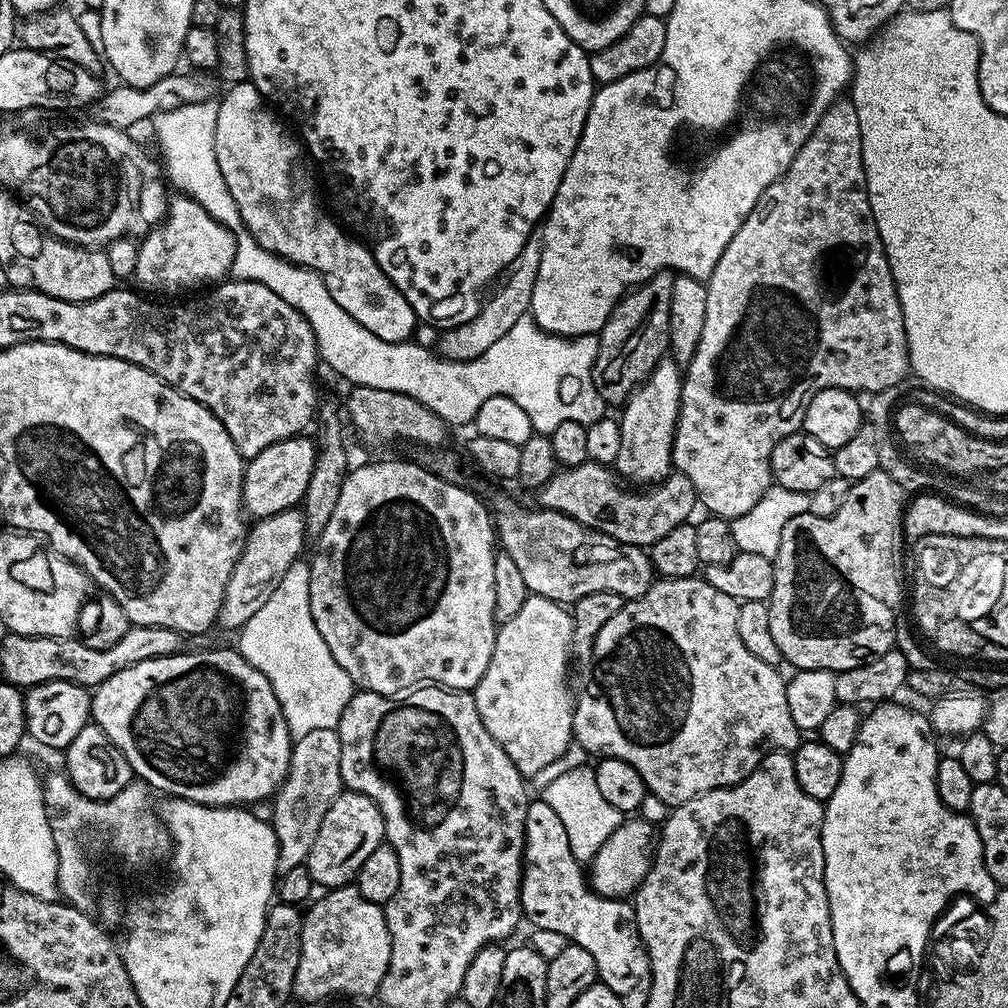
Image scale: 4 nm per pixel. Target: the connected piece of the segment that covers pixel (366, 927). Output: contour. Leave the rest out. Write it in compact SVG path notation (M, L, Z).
M355 886L334 888L323 895L307 909L309 912L303 913L298 970L292 983L295 999L375 997L390 966L390 930L386 926L383 907L362 898Z

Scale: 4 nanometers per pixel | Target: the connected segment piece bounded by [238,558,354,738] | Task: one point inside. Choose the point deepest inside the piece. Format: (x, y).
(312, 689)

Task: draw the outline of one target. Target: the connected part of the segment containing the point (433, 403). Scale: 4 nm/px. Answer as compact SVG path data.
M240 230L235 233L236 256L233 258L231 275L237 280L253 280L278 294L282 302L290 302L294 310L298 310L310 322L310 330L314 330L316 339L316 351L319 359L324 360L341 376L344 380L349 380L349 385L374 386L378 390L394 390L398 394L406 394L422 406L426 406L434 414L438 414L444 419L444 423L449 426L455 424L471 425L475 421L479 407L488 398L494 395L504 395L518 402L532 423L533 433L551 434L562 426L562 422L578 422L585 426L593 424L599 420L602 412L596 407L602 404L598 390L592 381L592 367L598 354L599 339L595 335L590 336L558 336L549 334L545 328L541 328L531 315L525 314L518 318L514 326L486 354L482 354L473 360L446 360L427 352L422 345L417 342L405 342L402 344L391 344L382 342L378 334L370 334L366 326L354 322L334 298L330 298L330 290L326 290L326 282L316 272L309 268L303 268L301 264L292 264L289 260L281 260L272 252L267 252L247 230Z

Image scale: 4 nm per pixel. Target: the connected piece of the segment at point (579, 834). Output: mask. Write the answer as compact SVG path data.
M584 765L565 772L542 790L542 799L553 807L558 818L566 829L571 853L582 864L589 863L596 856L602 843L606 842L610 834L624 821L620 813L610 802L599 793L595 769L591 765Z

